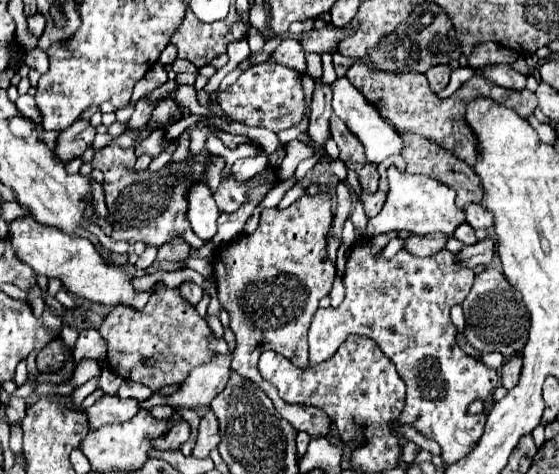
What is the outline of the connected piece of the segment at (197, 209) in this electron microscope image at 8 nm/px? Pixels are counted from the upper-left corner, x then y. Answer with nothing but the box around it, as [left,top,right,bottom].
[187,185,219,243]

